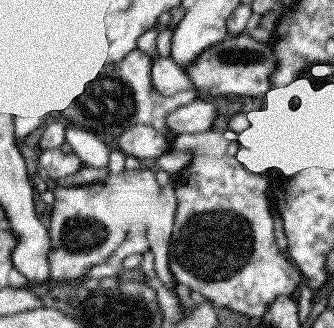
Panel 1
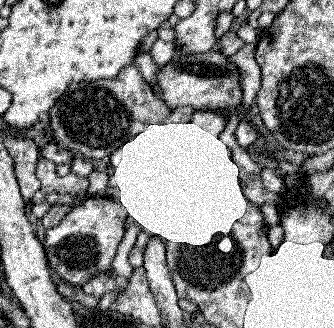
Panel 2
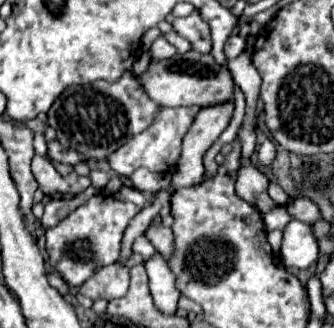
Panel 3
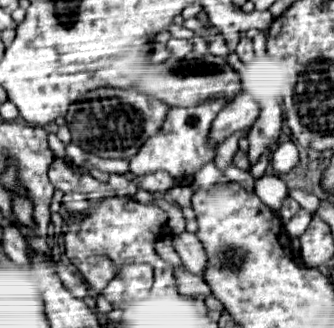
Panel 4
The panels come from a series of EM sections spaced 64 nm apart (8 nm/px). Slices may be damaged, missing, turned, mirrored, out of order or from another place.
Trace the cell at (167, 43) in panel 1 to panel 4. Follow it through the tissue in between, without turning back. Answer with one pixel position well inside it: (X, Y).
(178, 47)

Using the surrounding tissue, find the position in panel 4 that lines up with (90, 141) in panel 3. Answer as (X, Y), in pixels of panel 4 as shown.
(107, 145)

